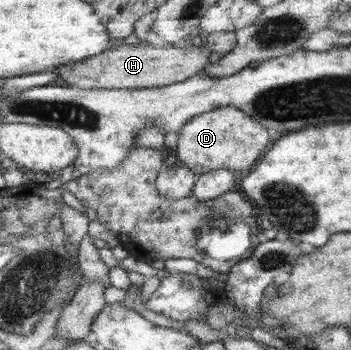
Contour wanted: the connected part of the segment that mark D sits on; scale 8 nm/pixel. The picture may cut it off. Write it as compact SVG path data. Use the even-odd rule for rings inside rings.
M222 107L204 113L188 121L178 133L177 158L179 163L192 168L198 176L216 169L253 169L262 160L266 147L270 145L270 129L256 122L254 116L234 108Z

